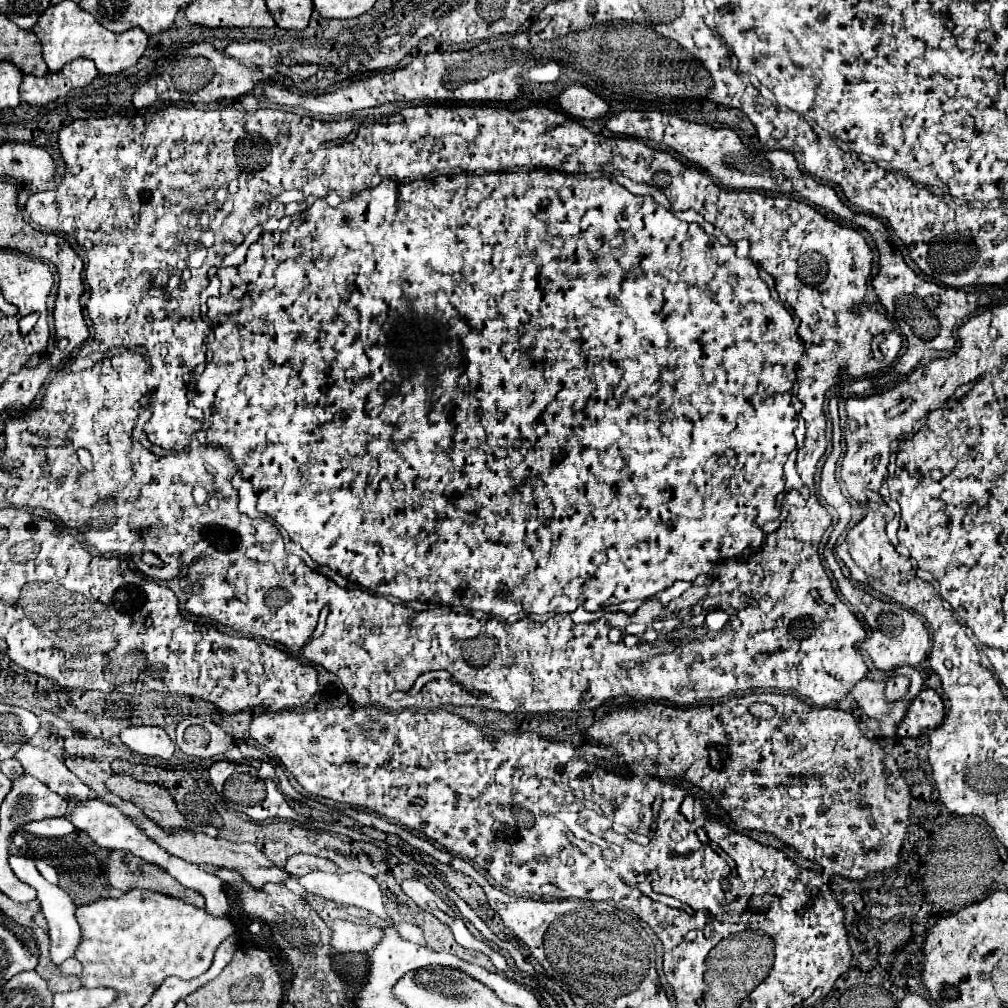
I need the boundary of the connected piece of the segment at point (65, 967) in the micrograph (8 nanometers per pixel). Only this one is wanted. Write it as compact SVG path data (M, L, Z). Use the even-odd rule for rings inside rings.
M66 959L64 963L60 963L58 965L58 971L62 973L62 975L78 975L78 971L82 969L82 965L78 963L78 959Z

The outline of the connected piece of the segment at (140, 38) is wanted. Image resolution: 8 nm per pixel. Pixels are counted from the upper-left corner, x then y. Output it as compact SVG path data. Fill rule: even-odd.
M62 1L58 5L50 5L40 21L32 27L34 35L38 35L42 47L44 47L44 61L48 69L62 71L62 67L78 57L92 59L96 63L98 73L104 75L116 75L132 65L138 63L138 59L144 55L148 47L148 35L142 29L126 31L122 35L114 35L112 31L106 31L90 13L82 11L74 1Z

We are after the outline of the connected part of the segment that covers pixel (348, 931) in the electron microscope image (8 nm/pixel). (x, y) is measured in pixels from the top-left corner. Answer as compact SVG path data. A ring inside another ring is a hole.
M332 921L330 923L330 945L344 953L344 951L360 951L366 953L370 947L376 947L378 939L382 939L384 931L372 925L356 925L350 921Z

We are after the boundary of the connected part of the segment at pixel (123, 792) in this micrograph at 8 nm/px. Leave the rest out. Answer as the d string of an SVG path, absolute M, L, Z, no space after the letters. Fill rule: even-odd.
M112 775L106 781L106 787L120 799L132 801L138 809L144 811L146 817L154 819L156 823L162 823L162 827L184 827L186 825L184 815L176 809L172 795L162 785L142 783L126 775Z

